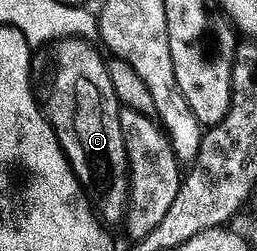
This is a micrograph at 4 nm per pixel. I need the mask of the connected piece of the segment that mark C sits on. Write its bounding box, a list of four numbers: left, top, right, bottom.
[36,38,130,225]

